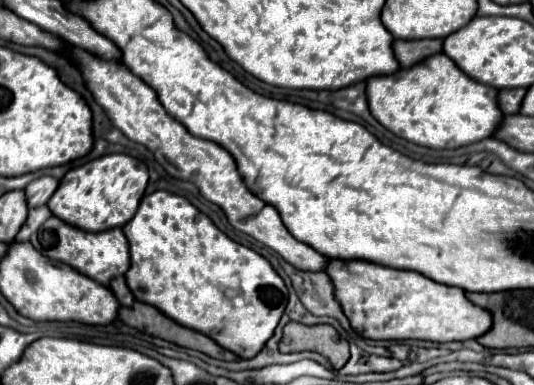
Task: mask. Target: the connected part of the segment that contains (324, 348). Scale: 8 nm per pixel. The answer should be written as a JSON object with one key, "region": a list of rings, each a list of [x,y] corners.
{"region":[[[289,321],[283,329],[283,339],[279,343],[281,353],[293,351],[317,351],[325,355],[333,369],[341,369],[349,359],[349,343],[339,337],[331,325],[303,325]]]}

